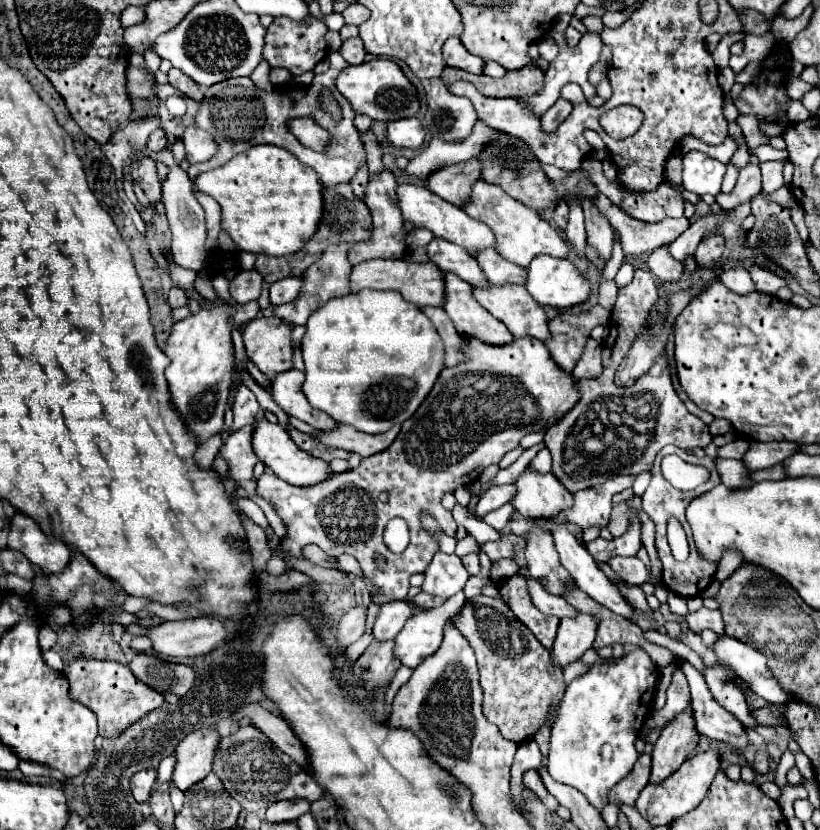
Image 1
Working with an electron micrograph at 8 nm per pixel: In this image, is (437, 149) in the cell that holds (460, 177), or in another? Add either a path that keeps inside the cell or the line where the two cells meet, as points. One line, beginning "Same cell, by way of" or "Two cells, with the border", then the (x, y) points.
Two cells, with the border (423, 180), (426, 180), (436, 170), (443, 169), (444, 166), (471, 161), (471, 159), (476, 157)

